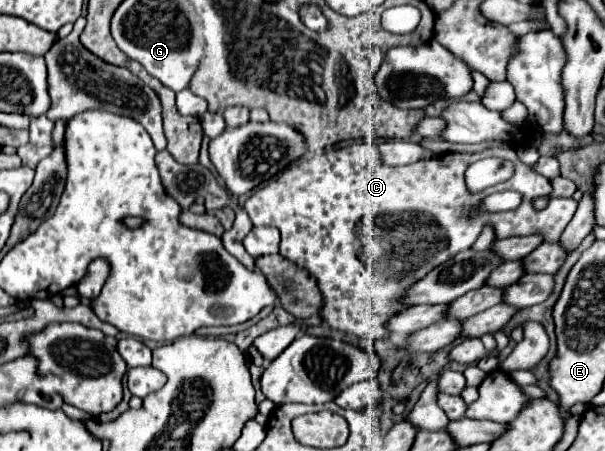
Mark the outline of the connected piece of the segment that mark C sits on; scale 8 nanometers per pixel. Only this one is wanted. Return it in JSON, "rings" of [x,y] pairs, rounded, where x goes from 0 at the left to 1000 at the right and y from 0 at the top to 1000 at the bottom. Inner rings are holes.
{"rings":[[[574,324],[574,328],[537,333],[534,341],[488,355],[471,377],[464,377],[451,399],[445,399],[438,412],[421,417],[415,435],[405,443],[402,466],[412,475],[421,501],[461,506],[464,514],[461,563],[481,576],[488,590],[504,594],[524,621],[524,634],[534,652],[534,678],[527,696],[544,727],[554,727],[574,741],[580,736],[607,754],[630,754],[640,745],[636,714],[653,692],[663,687],[663,678],[653,674],[656,652],[663,652],[673,630],[683,630],[686,621],[712,603],[712,594],[732,585],[736,576],[742,576],[745,568],[765,554],[775,554],[805,497],[815,499],[820,530],[894,519],[898,537],[911,537],[911,541],[924,537],[927,514],[944,492],[954,466],[954,448],[947,439],[917,439],[911,435],[911,421],[914,421],[911,404],[901,390],[881,381],[878,368],[864,364],[848,328],[802,328],[792,341],[729,341],[729,346],[693,355],[673,368],[640,373],[636,364],[626,364],[626,359],[610,364],[610,355],[597,364],[590,346],[580,346],[580,324]],[[805,346],[845,355],[851,364],[851,386],[838,404],[828,404],[815,417],[802,417],[795,426],[775,426],[769,408],[769,377],[782,359],[805,350]],[[825,421],[858,426],[864,439],[858,461],[821,475],[795,475],[788,483],[762,479],[765,461],[785,457],[798,435],[812,426],[825,426]],[[884,435],[907,435],[907,457],[891,470],[881,466],[878,443]],[[603,550],[613,554],[610,568],[603,568]]]}

